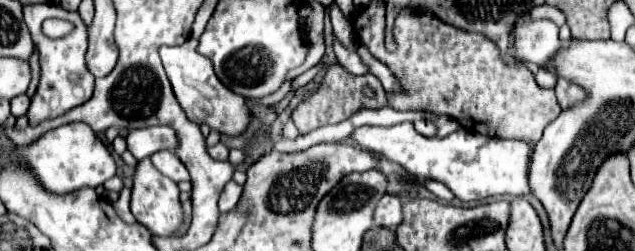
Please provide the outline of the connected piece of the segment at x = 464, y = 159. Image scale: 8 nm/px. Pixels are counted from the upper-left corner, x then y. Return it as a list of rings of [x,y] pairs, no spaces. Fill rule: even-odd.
[[[411,122],[395,126],[361,126],[353,132],[353,140],[365,150],[401,164],[417,178],[443,182],[463,202],[475,202],[489,196],[525,196],[531,192],[529,162],[533,150],[525,142],[487,138],[465,128],[459,128],[441,140],[425,138],[417,134]]]

